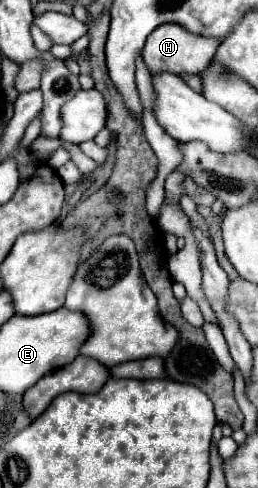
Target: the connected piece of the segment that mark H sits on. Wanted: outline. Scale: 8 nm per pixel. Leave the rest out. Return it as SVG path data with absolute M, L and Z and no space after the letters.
M172 23L172 25L160 25L148 35L142 55L152 75L164 73L164 71L170 71L174 75L182 75L182 73L198 75L214 59L218 45L220 45L218 39L206 39L202 35L192 35L190 31L184 31L184 27L178 27L176 23Z

